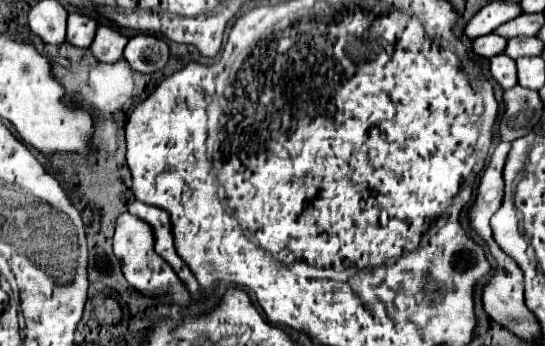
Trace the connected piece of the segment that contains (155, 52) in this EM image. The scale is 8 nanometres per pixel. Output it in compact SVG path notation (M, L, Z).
M139 34L127 42L123 58L129 62L129 66L135 72L151 74L151 72L163 70L169 58L169 48L163 40L155 36Z

